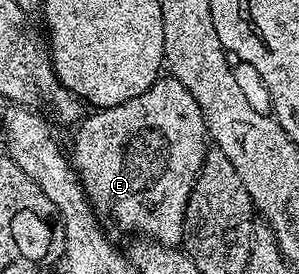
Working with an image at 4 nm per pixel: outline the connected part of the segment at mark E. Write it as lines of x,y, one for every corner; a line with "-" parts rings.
160,77
141,96
125,100
125,104
108,106
88,113
78,123
75,134
73,166
87,197
96,211
108,210
127,230
147,240
157,240
164,248
175,248
183,241
183,220
187,217
187,201
203,157
209,149
207,125
201,108
176,78

